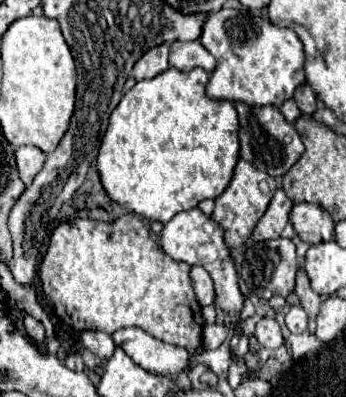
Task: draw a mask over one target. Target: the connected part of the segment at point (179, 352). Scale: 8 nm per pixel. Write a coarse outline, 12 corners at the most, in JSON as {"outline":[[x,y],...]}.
{"outline":[[141,328],[113,340],[141,368],[163,376],[187,370],[195,352],[165,344]]}

